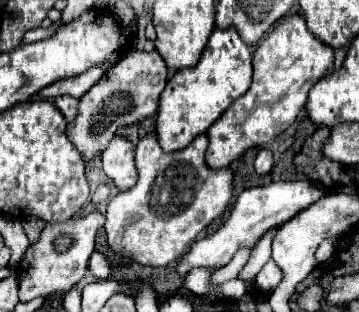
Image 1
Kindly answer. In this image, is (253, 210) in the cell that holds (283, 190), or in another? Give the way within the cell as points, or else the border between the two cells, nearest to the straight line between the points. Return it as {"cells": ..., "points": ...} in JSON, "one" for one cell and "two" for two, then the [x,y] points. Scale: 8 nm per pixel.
{"cells":"one","points":[[269,207]]}

